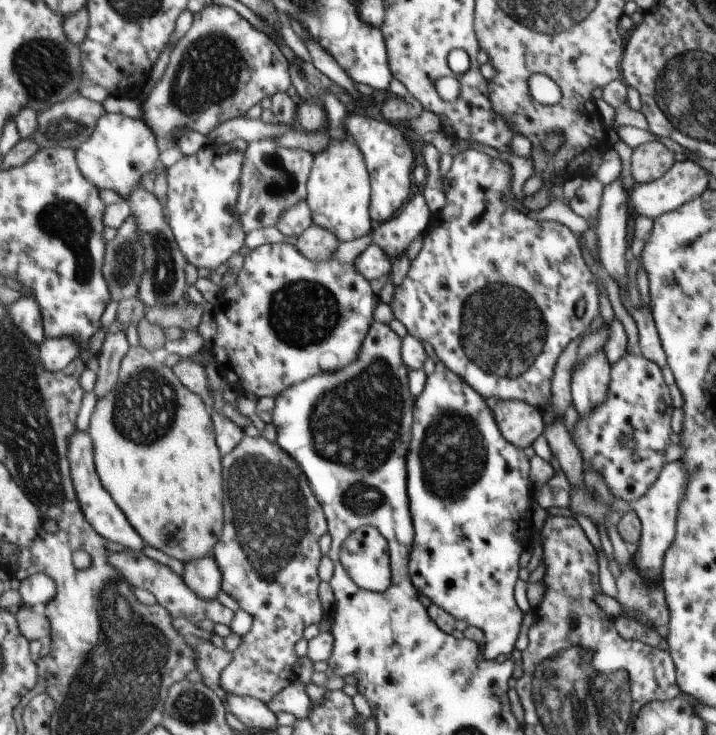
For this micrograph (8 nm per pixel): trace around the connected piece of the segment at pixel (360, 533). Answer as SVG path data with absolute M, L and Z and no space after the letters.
M360 526L346 536L338 550L341 566L347 571L347 576L360 588L369 592L383 592L389 584L390 560L388 544L379 531L372 526Z

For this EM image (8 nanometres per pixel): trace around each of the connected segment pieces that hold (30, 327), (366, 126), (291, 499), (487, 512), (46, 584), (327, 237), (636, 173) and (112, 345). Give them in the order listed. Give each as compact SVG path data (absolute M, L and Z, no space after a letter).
M21 296L12 302L9 309L15 324L20 326L20 329L30 336L33 342L40 345L46 339L44 316L41 305L35 297Z
M349 115L342 126L347 137L353 138L365 156L365 166L370 184L369 216L377 224L389 221L391 216L407 202L411 192L411 164L413 154L403 134L387 121Z
M246 436L237 448L222 458L225 466L226 525L222 540L213 555L223 573L222 590L237 599L240 608L253 615L251 630L241 636L241 643L233 652L232 663L221 675L220 687L227 694L255 697L268 703L293 680L293 664L297 664L297 642L307 638L311 624L329 619L319 598L318 568L322 548L319 544L326 530L322 503L314 493L302 466L279 443L269 442L265 436Z
M435 363L433 372L426 376L424 389L414 397L411 425L411 442L407 450L406 466L406 491L410 515L412 518L414 537L412 540L412 549L408 556L408 571L411 584L426 600L426 603L433 603L442 608L447 614L450 614L454 620L463 620L467 625L471 625L482 630L485 638L485 649L487 649L487 658L489 661L495 659L499 654L508 654L513 650L519 626L521 626L521 610L517 608L513 600L513 584L517 580L517 560L519 552L523 550L525 538L531 540L532 524L528 521L529 512L529 479L527 476L530 459L523 454L523 449L509 444L501 436L496 422L493 422L491 410L485 406L482 395L478 394L468 383L463 382L459 375L449 370L443 363Z
M34 574L21 580L19 592L24 604L45 612L47 606L58 593L56 580L48 574Z
M311 225L297 238L299 250L312 261L329 261L341 240L330 230L319 225Z
M652 140L632 150L630 175L637 183L648 183L670 170L673 154L661 144Z
M111 330L104 336L96 357L96 379L92 391L100 399L115 388L121 359L130 349L127 336L122 330Z

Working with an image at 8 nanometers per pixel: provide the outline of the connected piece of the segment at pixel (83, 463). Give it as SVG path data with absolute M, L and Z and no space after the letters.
M77 430L75 434L72 434L68 457L75 490L78 494L83 512L86 514L86 519L94 526L95 530L106 539L121 544L121 546L125 546L125 548L129 548L133 553L143 553L143 537L133 528L133 525L129 522L123 510L119 508L119 505L103 486L96 467L95 443L89 431Z

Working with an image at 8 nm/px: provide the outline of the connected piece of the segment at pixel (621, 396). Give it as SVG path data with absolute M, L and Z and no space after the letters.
M625 352L616 364L611 365L610 378L611 382L608 387L608 396L606 397L606 400L596 407L587 417L578 416L574 430L575 432L573 432L573 435L570 435L570 437L572 438L572 443L575 443L579 449L583 466L587 465L590 469L599 471L604 476L604 481L610 488L610 491L614 494L615 498L632 503L634 500L642 497L643 494L646 493L646 490L654 484L653 480L657 480L658 478L657 472L659 472L659 468L663 466L663 448L669 444L669 434L672 432L669 430L669 414L671 414L674 408L671 406L669 391L667 385L665 385L665 382L663 381L660 368L650 360L643 358L640 354L626 354Z

